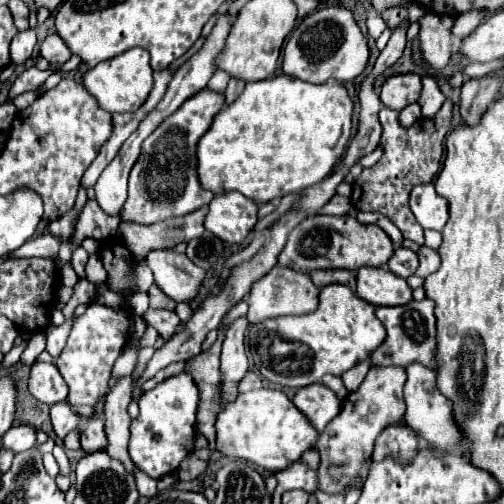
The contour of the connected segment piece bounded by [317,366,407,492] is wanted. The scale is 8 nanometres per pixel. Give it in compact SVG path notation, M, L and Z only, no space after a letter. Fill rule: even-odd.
M371 366L363 384L343 400L341 412L327 424L327 428L319 436L317 444L317 450L321 454L319 490L343 492L345 488L361 480L359 470L363 460L371 456L375 438L379 436L379 432L383 432L383 428L401 422L405 414L405 402L403 402L405 378L407 378L405 370L399 366ZM331 468L341 468L343 476L339 480L333 480L329 474Z

